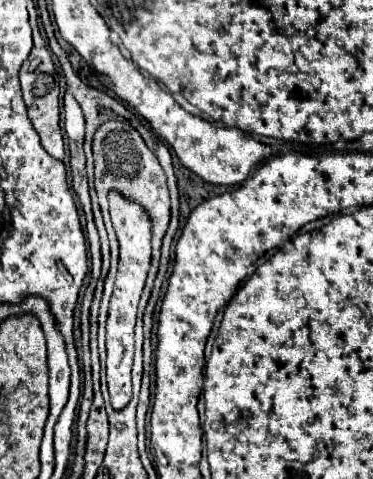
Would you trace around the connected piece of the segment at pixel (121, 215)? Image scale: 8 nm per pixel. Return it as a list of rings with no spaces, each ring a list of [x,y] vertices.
[[[118,190],[108,192],[108,202],[110,202],[112,224],[120,242],[120,264],[118,264],[118,276],[114,284],[114,296],[110,300],[108,324],[106,324],[106,348],[108,348],[106,374],[108,374],[108,390],[112,398],[112,408],[122,410],[132,398],[130,372],[132,372],[132,358],[134,358],[134,326],[136,326],[136,310],[138,310],[140,294],[142,294],[142,288],[146,284],[146,276],[150,270],[152,220],[142,204],[122,196]]]

